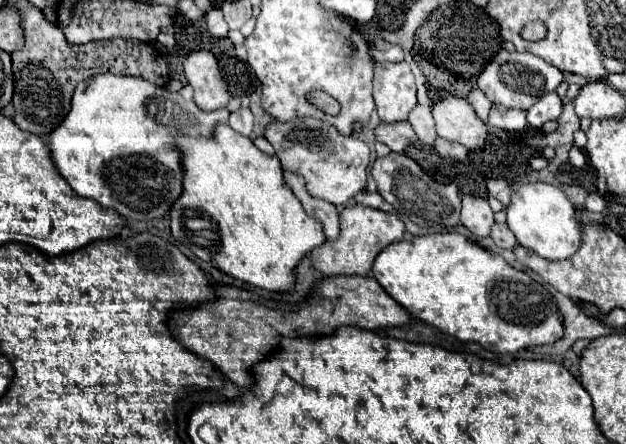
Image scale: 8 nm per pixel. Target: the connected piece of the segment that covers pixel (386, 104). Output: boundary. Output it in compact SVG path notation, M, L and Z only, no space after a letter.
M405 61L379 63L373 79L373 97L381 121L407 121L417 105L415 79Z

